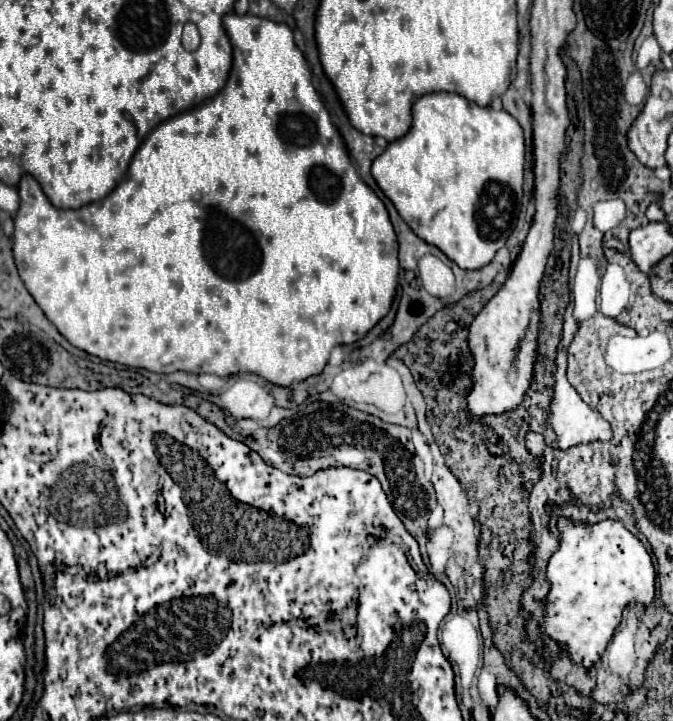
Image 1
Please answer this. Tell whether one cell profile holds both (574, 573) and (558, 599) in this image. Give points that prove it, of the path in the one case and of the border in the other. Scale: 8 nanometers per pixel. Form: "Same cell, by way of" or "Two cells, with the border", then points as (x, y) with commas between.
Same cell, by way of (569, 591)

